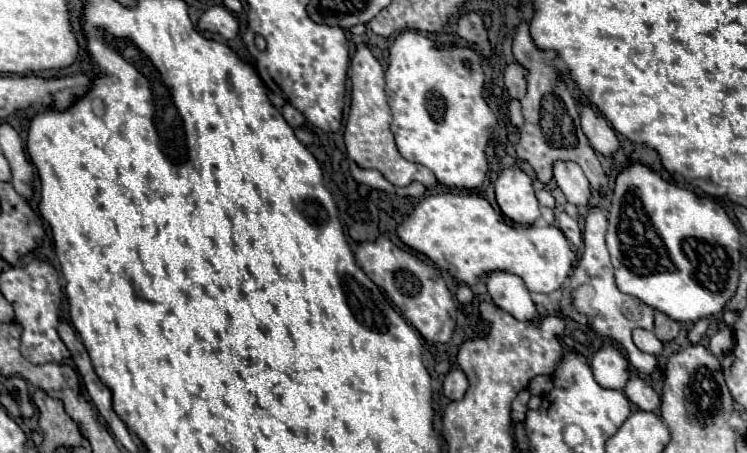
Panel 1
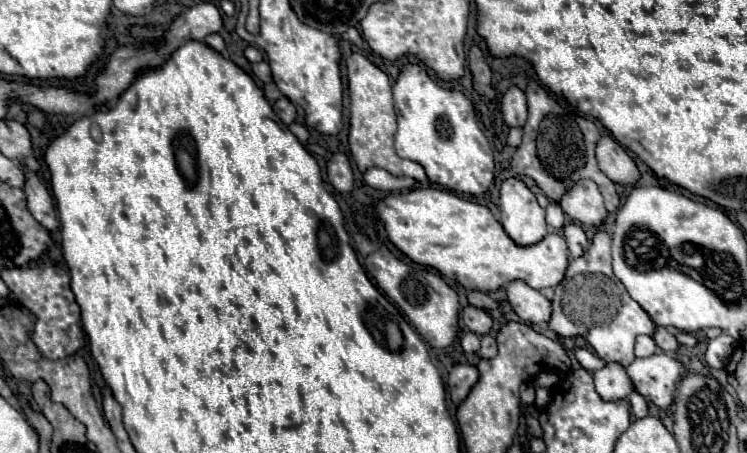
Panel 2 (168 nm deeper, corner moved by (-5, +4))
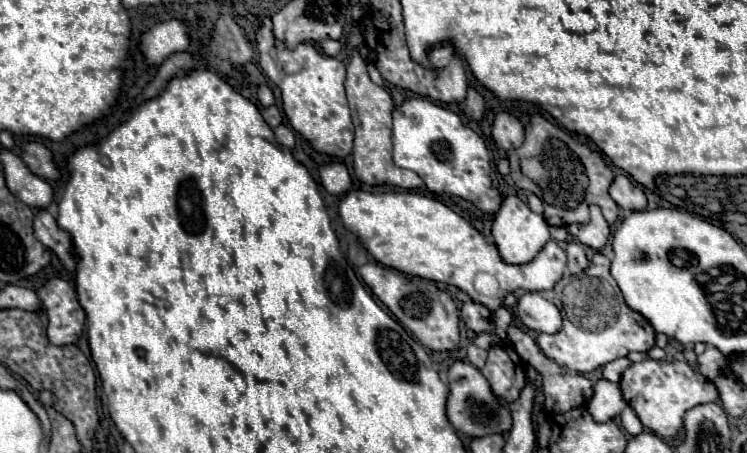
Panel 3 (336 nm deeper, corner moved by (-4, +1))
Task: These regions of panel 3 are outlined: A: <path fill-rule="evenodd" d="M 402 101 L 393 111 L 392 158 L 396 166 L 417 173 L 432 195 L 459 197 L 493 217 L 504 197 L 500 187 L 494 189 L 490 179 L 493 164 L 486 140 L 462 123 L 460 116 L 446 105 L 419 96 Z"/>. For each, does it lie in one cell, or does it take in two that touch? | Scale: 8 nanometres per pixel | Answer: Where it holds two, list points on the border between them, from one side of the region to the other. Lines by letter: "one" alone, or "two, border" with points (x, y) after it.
A: one

